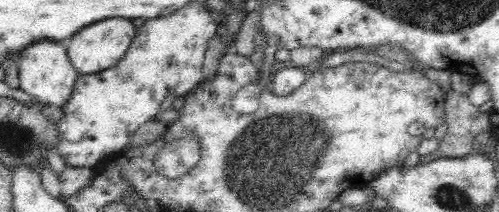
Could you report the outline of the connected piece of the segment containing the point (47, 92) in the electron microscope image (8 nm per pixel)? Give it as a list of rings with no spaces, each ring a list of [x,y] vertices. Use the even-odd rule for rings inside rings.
[[[39,40],[39,42],[31,44],[31,46],[27,46],[20,56],[19,84],[21,90],[24,90],[43,105],[63,109],[63,106],[71,100],[73,87],[79,76],[77,70],[69,61],[67,50],[62,42],[53,42],[51,40]]]

